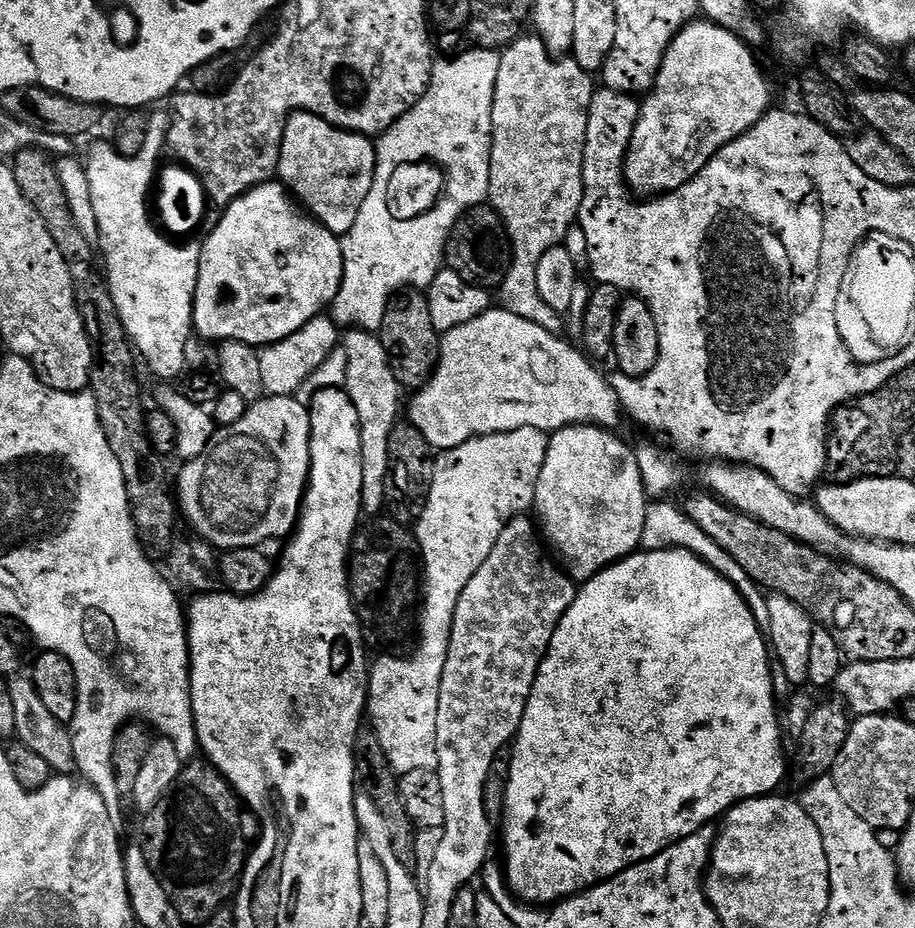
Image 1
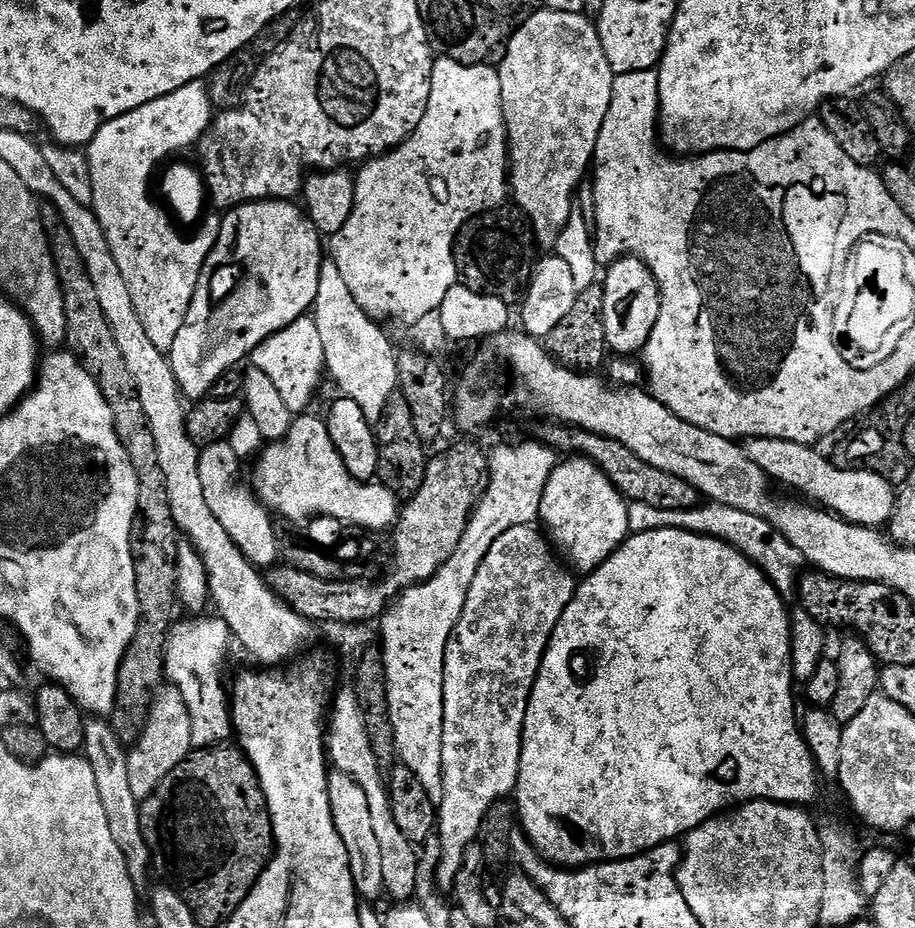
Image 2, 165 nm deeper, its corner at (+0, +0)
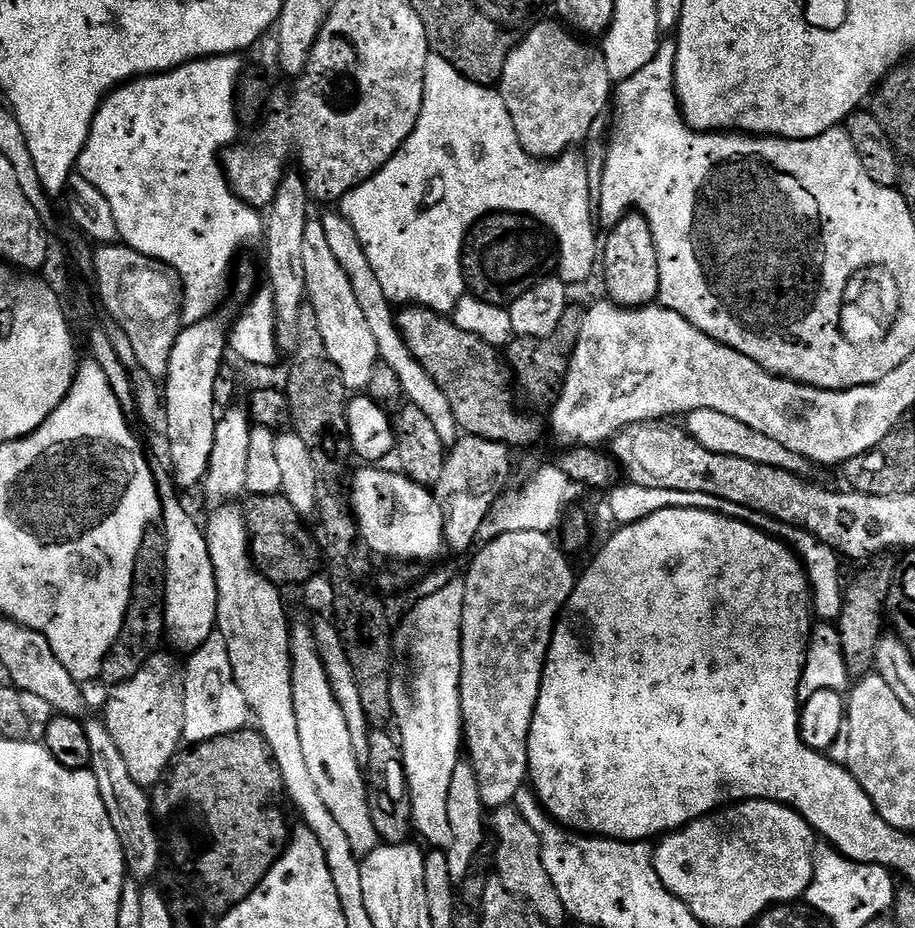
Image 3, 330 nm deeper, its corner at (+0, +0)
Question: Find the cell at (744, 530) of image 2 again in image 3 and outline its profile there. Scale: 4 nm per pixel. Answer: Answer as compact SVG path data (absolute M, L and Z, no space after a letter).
M627 482L619 483L611 489L607 493L606 502L614 514L616 524L620 526L642 522L642 518L650 518L650 514L658 514L658 510L670 510L671 508L697 508L698 510L717 512L723 516L753 524L755 528L760 528L764 532L768 532L770 535L794 546L794 551L804 566L804 573L808 575L808 586L812 590L812 607L815 615L824 622L839 621L846 595L845 585L840 585L841 557L835 548L831 548L829 544L822 542L814 534L807 532L805 528L796 528L792 524L784 524L781 520L775 520L766 514L750 510L746 506L738 506L734 502L726 502L722 498L714 498L710 494L686 494L678 490L654 490Z

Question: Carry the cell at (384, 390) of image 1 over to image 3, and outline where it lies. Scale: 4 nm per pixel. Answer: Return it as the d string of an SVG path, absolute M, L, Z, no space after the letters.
M309 219L302 245L304 265L306 265L307 303L316 311L316 324L320 327L318 339L328 351L328 357L341 372L342 382L350 390L367 389L371 376L381 363L378 354L378 342L374 342L374 334L370 334L370 325L362 314L362 306L358 306L358 298L354 296L354 286L342 268L342 262L334 258L333 251L326 239L326 230L322 230L322 219Z

